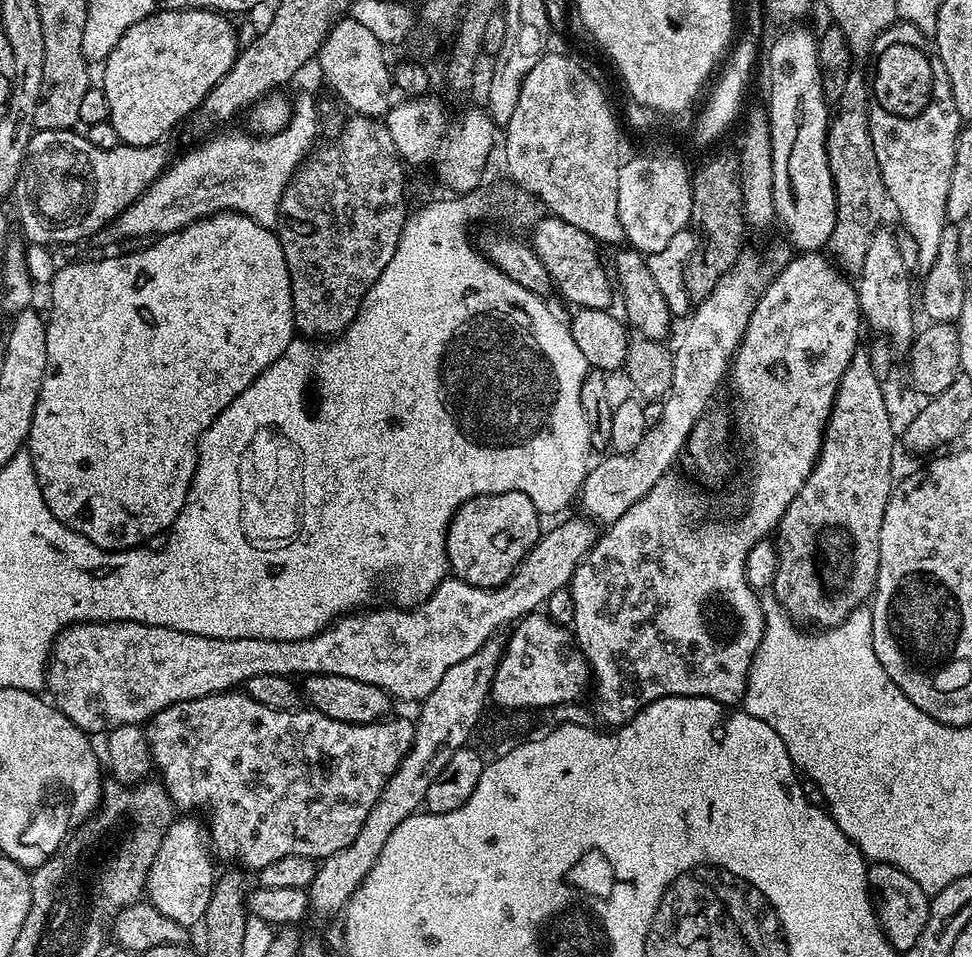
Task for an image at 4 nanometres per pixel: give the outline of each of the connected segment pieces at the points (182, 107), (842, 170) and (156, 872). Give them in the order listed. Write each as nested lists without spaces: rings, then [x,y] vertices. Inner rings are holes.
[[[183,8],[180,12],[157,10],[151,16],[142,18],[142,22],[134,22],[134,26],[122,34],[118,46],[110,50],[102,65],[102,87],[106,102],[110,102],[108,123],[114,126],[114,130],[118,130],[122,144],[159,144],[175,124],[182,123],[191,112],[195,113],[199,109],[237,58],[237,29],[228,20],[231,19],[225,13],[212,12],[208,8]]]
[[[852,70],[845,79],[845,88],[842,90],[838,103],[834,108],[834,115],[831,117],[828,125],[828,165],[830,166],[830,174],[832,181],[836,184],[836,225],[830,234],[826,245],[826,252],[829,257],[838,265],[841,272],[845,274],[858,274],[862,270],[862,262],[866,262],[866,249],[870,246],[870,238],[874,238],[874,234],[882,227],[880,220],[880,196],[882,200],[882,185],[880,182],[880,167],[878,166],[878,158],[874,154],[874,142],[870,138],[870,126],[868,125],[868,101],[870,99],[870,84],[858,70]]]
[[[184,814],[181,818],[173,819],[158,848],[158,854],[148,871],[146,878],[147,903],[153,904],[158,911],[166,914],[166,918],[174,918],[186,929],[192,924],[199,925],[206,914],[206,906],[210,906],[210,894],[216,884],[218,868],[212,865],[213,853],[206,839],[206,828],[203,823],[195,820],[192,814]]]

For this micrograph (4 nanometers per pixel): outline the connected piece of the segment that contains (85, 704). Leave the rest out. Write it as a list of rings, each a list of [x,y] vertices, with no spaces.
[[[577,514],[573,520],[562,521],[557,528],[552,528],[549,532],[547,529],[540,539],[536,541],[536,545],[528,552],[527,558],[516,568],[514,575],[501,588],[476,588],[473,584],[468,584],[462,579],[446,578],[421,604],[415,605],[411,610],[404,606],[391,606],[392,608],[369,607],[367,610],[357,610],[347,616],[341,616],[339,620],[329,623],[328,627],[323,628],[317,636],[311,636],[305,640],[267,640],[266,638],[234,638],[233,640],[227,640],[226,638],[206,638],[198,634],[186,634],[182,630],[174,630],[166,626],[150,626],[149,624],[139,624],[129,620],[102,620],[99,622],[74,624],[65,628],[57,636],[56,643],[52,646],[52,654],[48,661],[46,688],[49,693],[52,691],[56,695],[54,703],[60,712],[66,714],[66,718],[70,718],[70,722],[74,722],[74,726],[78,726],[82,731],[89,734],[95,734],[95,732],[107,734],[113,732],[118,726],[126,726],[127,724],[143,725],[151,720],[153,716],[157,716],[162,710],[174,706],[178,702],[193,700],[194,698],[206,698],[215,692],[239,689],[241,686],[247,685],[250,678],[258,678],[258,674],[274,674],[275,676],[287,676],[289,678],[296,678],[296,675],[300,675],[300,678],[307,678],[310,676],[321,676],[322,674],[342,674],[342,678],[358,678],[358,682],[370,682],[397,701],[416,700],[415,702],[422,702],[438,686],[438,682],[442,682],[442,676],[446,674],[446,670],[450,666],[458,666],[458,662],[462,662],[464,658],[470,658],[470,654],[474,654],[486,641],[493,639],[499,633],[496,632],[499,628],[506,627],[505,629],[507,629],[509,626],[523,620],[528,613],[535,612],[541,606],[547,605],[550,594],[554,594],[554,590],[562,590],[569,587],[577,566],[584,561],[586,554],[597,542],[598,531],[596,532],[595,527],[597,528],[597,525],[591,519]]]

